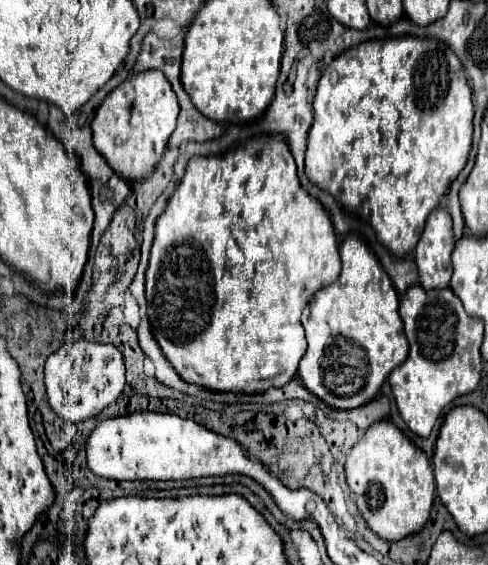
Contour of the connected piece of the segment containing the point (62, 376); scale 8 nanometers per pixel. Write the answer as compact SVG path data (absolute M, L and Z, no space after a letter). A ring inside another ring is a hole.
M76 341L66 343L46 359L44 383L50 407L66 421L80 423L114 403L124 389L124 357L114 345Z

